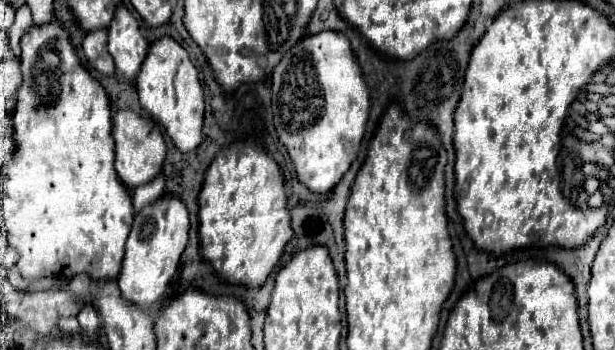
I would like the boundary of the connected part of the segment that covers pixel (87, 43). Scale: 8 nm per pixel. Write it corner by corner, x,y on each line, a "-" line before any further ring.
104,28
88,32
82,42
82,50
88,64
96,68
100,74
114,74
116,68
112,68
112,56
108,56
106,46
108,46
108,34

